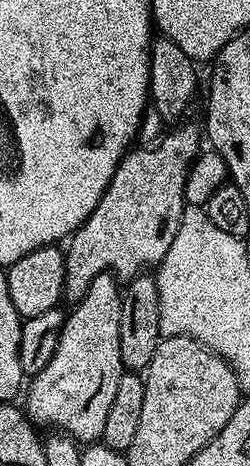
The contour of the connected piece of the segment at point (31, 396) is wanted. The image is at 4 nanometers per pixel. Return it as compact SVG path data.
M103 273L92 280L84 298L71 306L72 313L70 309L65 316L64 326L58 335L58 347L50 363L46 363L42 371L35 373L26 385L26 396L22 405L33 425L49 425L49 430L66 433L77 443L100 441L106 414L110 412L114 395L118 391L118 379L122 379L126 371L122 363L122 347L118 347L118 322L122 319L121 292L121 282L111 273Z

